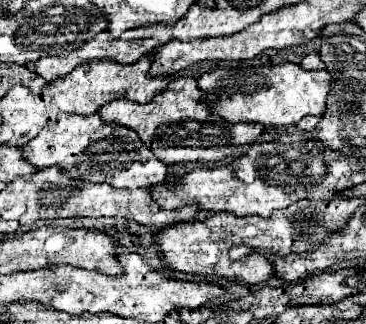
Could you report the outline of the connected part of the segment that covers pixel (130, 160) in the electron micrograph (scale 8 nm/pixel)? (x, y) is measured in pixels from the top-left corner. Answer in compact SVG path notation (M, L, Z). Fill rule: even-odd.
M64 113L58 117L58 121L50 127L44 127L26 147L24 147L24 157L38 169L44 167L52 167L52 165L60 165L62 169L66 169L70 173L70 177L74 179L82 179L82 181L94 181L94 183L110 183L112 187L148 187L148 185L158 185L164 183L164 179L168 177L166 165L154 155L154 151L138 137L138 133L134 133L134 129L130 127L122 127L116 123L104 123L102 117L98 117L100 113L92 113L92 115L72 115L72 113Z

